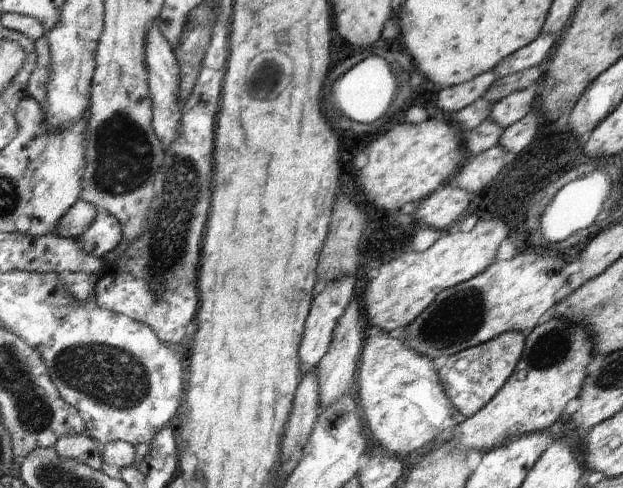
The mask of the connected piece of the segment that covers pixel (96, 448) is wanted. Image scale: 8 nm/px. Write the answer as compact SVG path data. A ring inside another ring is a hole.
M72 434L59 437L53 446L59 456L78 460L95 470L102 470L102 446L99 441L87 434Z

